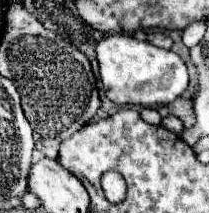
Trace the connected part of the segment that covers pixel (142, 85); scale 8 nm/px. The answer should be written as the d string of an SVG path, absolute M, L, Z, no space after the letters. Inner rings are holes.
M132 35L102 37L96 43L96 59L106 97L116 105L168 105L188 87L188 69L174 51L158 49Z

